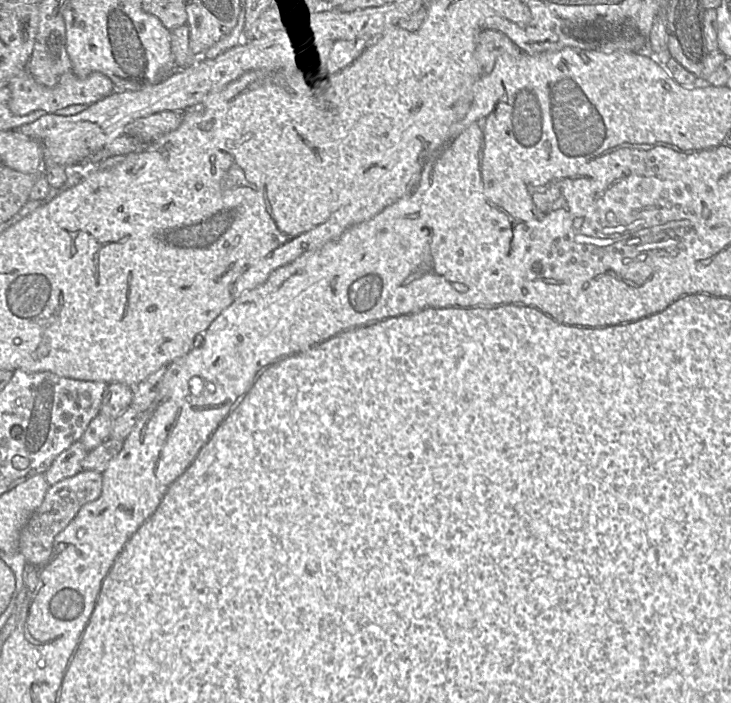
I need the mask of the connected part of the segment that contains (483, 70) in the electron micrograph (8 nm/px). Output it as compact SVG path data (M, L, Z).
M483 30L476 38L474 56L481 76L491 73L502 54L519 55L521 51L505 34L495 30Z

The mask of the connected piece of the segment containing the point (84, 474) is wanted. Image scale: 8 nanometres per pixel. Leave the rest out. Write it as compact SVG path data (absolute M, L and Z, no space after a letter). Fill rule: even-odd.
M82 470L78 474L50 485L42 504L31 515L19 538L19 551L28 564L40 566L52 553L55 537L64 530L85 504L96 500L102 492L102 473Z

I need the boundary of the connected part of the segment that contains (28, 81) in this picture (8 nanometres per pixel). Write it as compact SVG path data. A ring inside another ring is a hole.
M24 70L14 77L7 87L11 92L8 103L9 109L17 116L23 116L37 110L55 113L57 110L73 104L89 106L114 92L114 85L106 75L92 72L84 78L80 78L72 70L64 73L53 87L39 84L27 70Z

